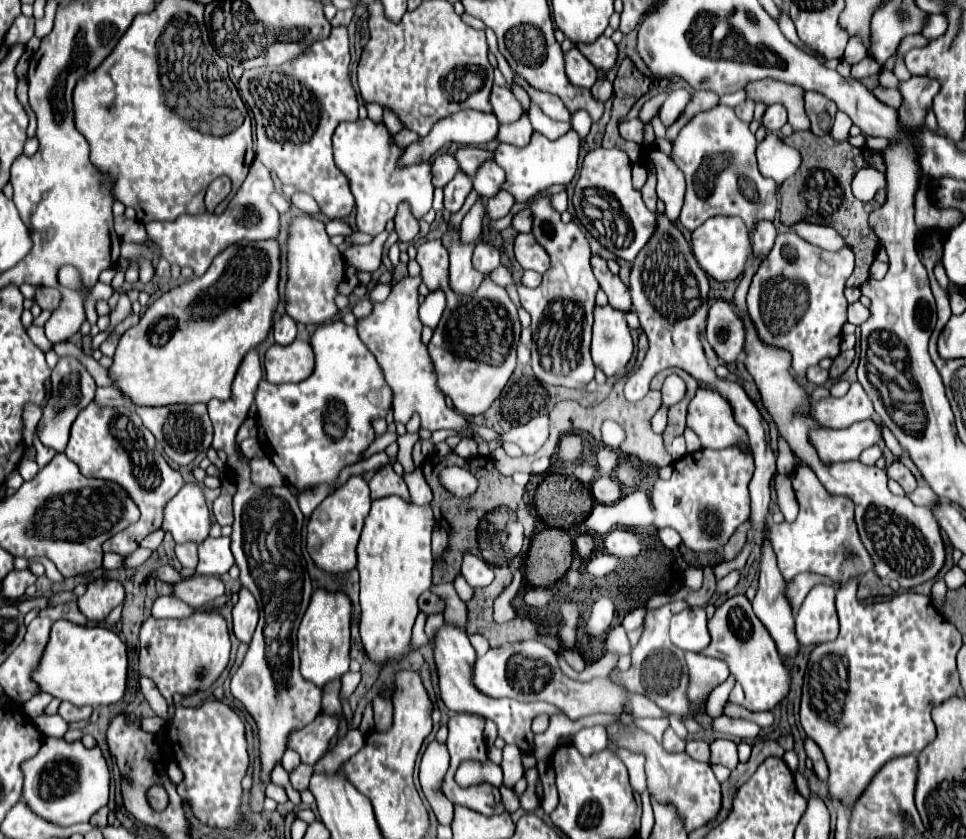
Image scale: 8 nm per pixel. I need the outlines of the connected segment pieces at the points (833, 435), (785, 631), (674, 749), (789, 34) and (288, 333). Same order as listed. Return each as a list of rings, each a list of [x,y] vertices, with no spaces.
[[[868,419],[858,421],[846,429],[812,429],[808,435],[822,463],[840,463],[858,459],[860,453],[872,445],[882,445],[880,427]]]
[[[764,541],[764,547],[762,547],[762,555],[760,555],[760,587],[758,587],[758,593],[752,601],[752,609],[756,613],[756,617],[764,623],[764,627],[768,629],[768,633],[772,635],[780,655],[784,657],[794,657],[798,653],[798,639],[794,635],[794,615],[792,615],[792,609],[790,609],[790,603],[786,601],[784,597],[784,579],[776,567],[776,559],[774,559],[774,551],[770,551],[770,541]]]
[[[666,729],[664,739],[662,739],[662,745],[664,745],[664,749],[666,749],[668,753],[680,753],[680,751],[684,751],[686,741],[682,741],[672,729]]]
[[[784,11],[782,12],[782,15],[778,21],[778,25],[780,27],[780,30],[784,34],[784,36],[793,44],[795,44],[798,47],[803,47],[805,48],[806,46],[800,41],[799,37],[796,34],[796,29],[795,26],[790,19],[789,15],[785,13]]]
[[[280,315],[274,321],[274,339],[278,345],[290,345],[296,339],[296,321],[290,315]]]

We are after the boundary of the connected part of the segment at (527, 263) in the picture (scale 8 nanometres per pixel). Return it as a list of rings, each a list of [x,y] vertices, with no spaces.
[[[518,233],[514,241],[514,257],[522,269],[544,273],[550,267],[548,253],[536,243],[532,233]]]

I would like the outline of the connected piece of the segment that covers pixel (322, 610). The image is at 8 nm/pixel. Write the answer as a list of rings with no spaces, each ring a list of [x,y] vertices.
[[[314,589],[312,599],[310,599],[310,607],[306,609],[302,623],[298,627],[298,649],[300,649],[300,671],[302,677],[312,681],[318,687],[324,687],[328,681],[340,679],[348,669],[350,669],[350,615],[352,613],[352,605],[350,605],[350,597],[344,591],[326,591],[326,589]]]

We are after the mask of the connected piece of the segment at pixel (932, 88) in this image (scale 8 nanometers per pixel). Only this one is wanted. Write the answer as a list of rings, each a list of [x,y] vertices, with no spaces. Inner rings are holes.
[[[912,75],[908,81],[900,81],[898,91],[902,95],[902,107],[898,107],[902,123],[908,127],[920,127],[932,107],[932,99],[940,91],[940,83],[930,77]]]

